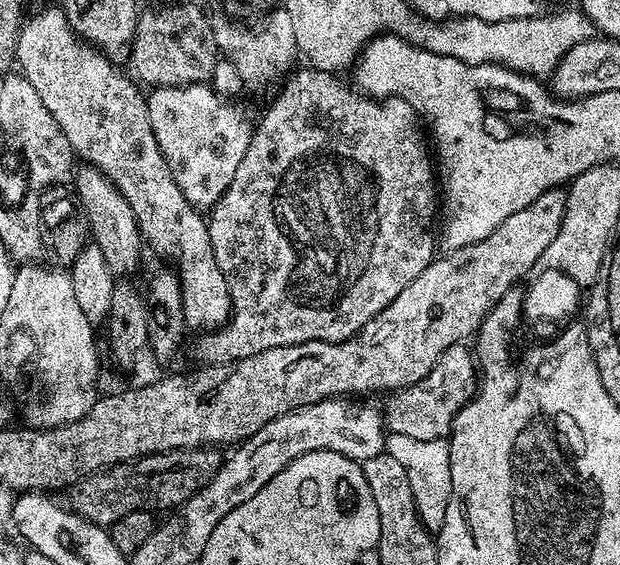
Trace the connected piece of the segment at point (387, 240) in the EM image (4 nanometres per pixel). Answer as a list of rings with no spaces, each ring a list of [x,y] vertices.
[[[307,67],[295,68],[285,78],[281,86],[282,94],[271,103],[262,122],[253,130],[248,151],[238,164],[228,191],[224,191],[209,214],[210,242],[218,265],[223,266],[223,272],[227,275],[231,314],[225,327],[203,332],[199,336],[201,338],[196,343],[194,353],[201,364],[229,365],[261,351],[271,350],[272,347],[297,345],[306,341],[340,342],[350,338],[380,311],[384,311],[384,307],[388,307],[388,303],[392,303],[392,299],[396,299],[396,295],[400,295],[400,291],[404,291],[404,287],[408,287],[416,275],[423,273],[436,256],[436,237],[430,234],[430,224],[436,221],[435,170],[432,168],[431,154],[430,157],[426,154],[426,145],[418,130],[420,121],[414,109],[399,97],[378,100],[358,91],[349,93],[337,79],[334,73]]]

